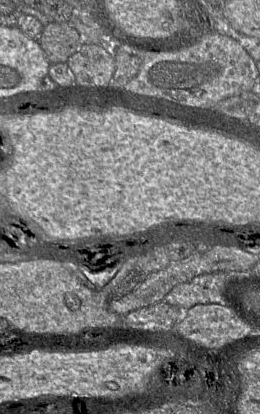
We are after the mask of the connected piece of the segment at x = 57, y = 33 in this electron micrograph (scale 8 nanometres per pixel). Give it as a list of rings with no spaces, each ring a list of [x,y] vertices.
[[[50,22],[37,39],[50,64],[66,63],[81,46],[81,38],[69,22]]]

